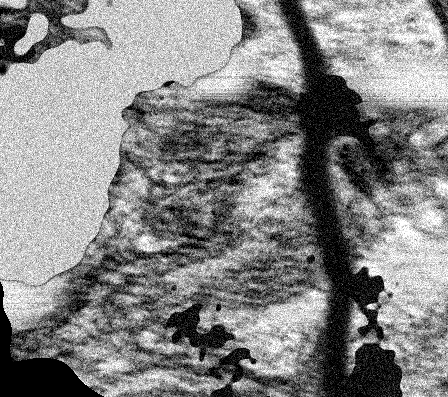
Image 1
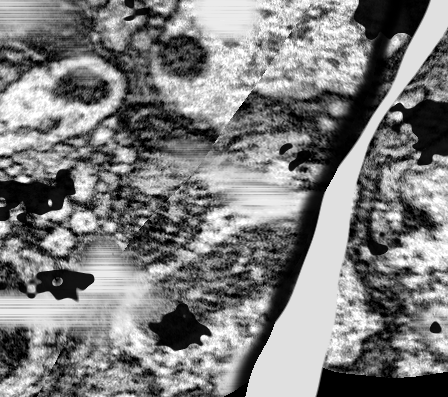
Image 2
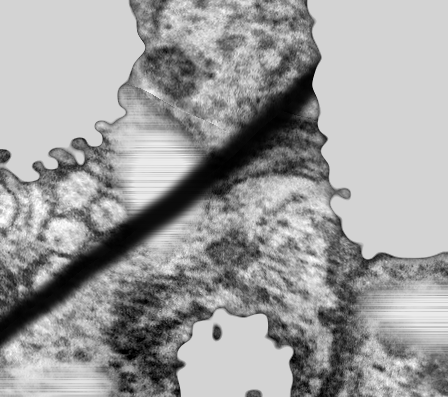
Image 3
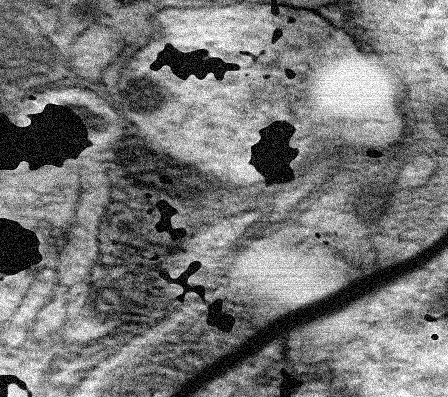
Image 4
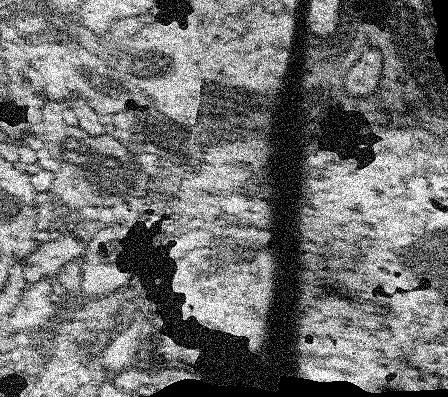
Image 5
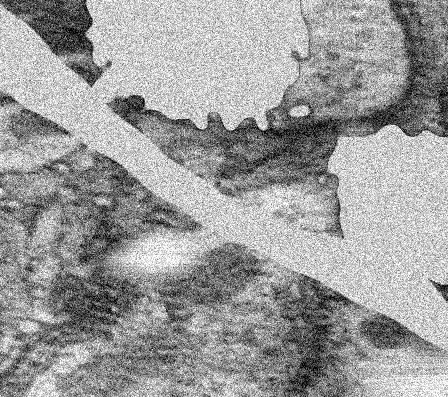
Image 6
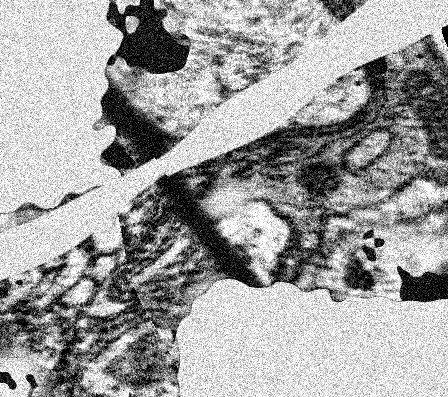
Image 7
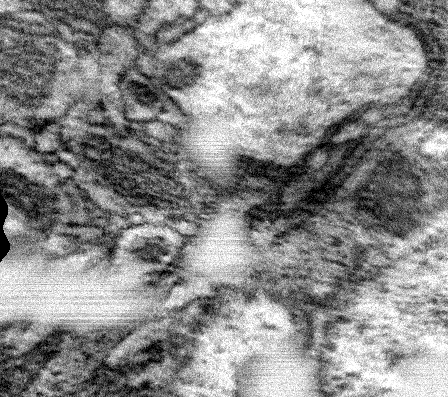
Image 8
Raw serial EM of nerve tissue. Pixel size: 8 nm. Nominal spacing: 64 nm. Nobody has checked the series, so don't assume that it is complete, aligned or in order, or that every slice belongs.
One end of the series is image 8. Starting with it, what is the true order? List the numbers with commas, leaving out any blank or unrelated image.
8, 5, 1, 4, 7, 2, 6, 3

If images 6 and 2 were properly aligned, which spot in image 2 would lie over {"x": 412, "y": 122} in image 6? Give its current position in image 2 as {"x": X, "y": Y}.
{"x": 434, "y": 80}

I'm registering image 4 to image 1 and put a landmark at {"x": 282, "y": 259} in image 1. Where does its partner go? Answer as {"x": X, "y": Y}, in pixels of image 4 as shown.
{"x": 212, "y": 332}

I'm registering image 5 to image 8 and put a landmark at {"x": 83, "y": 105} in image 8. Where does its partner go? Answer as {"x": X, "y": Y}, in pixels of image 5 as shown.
{"x": 55, "y": 106}

